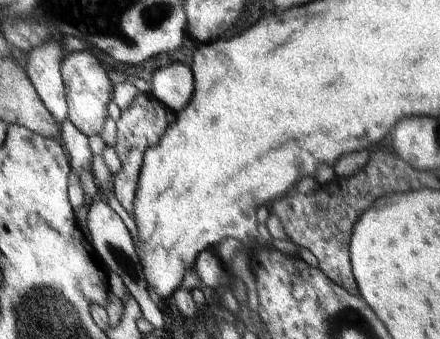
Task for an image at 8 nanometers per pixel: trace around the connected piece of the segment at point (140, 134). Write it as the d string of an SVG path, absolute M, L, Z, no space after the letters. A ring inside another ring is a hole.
M138 93L130 106L122 111L116 121L117 139L115 150L121 162L121 170L113 176L113 191L122 208L133 216L133 200L139 181L143 156L147 148L156 147L168 126L175 121L175 113L149 93Z

